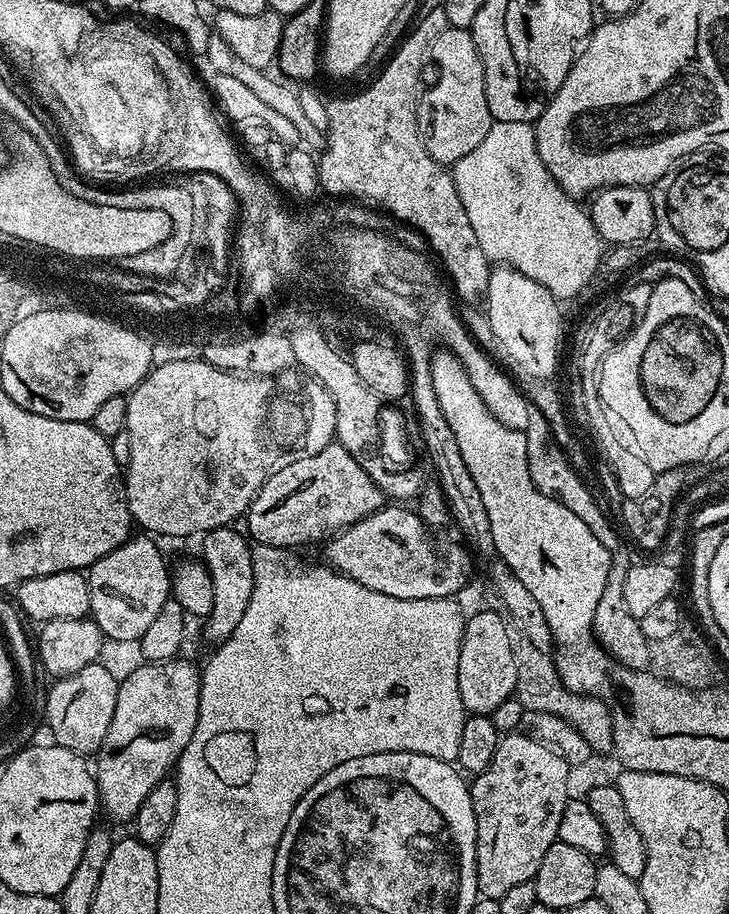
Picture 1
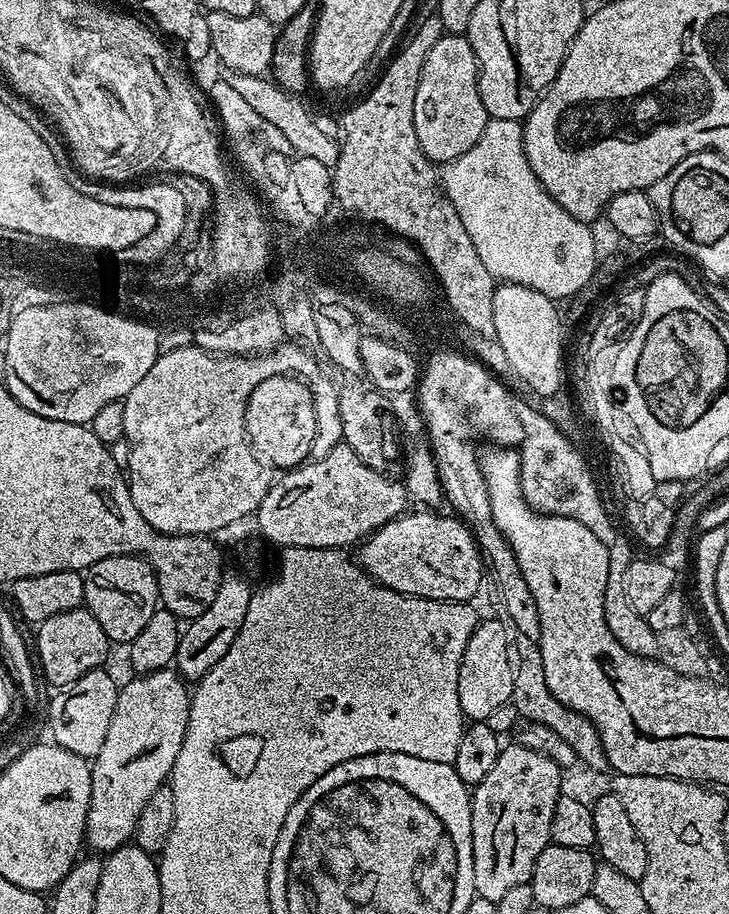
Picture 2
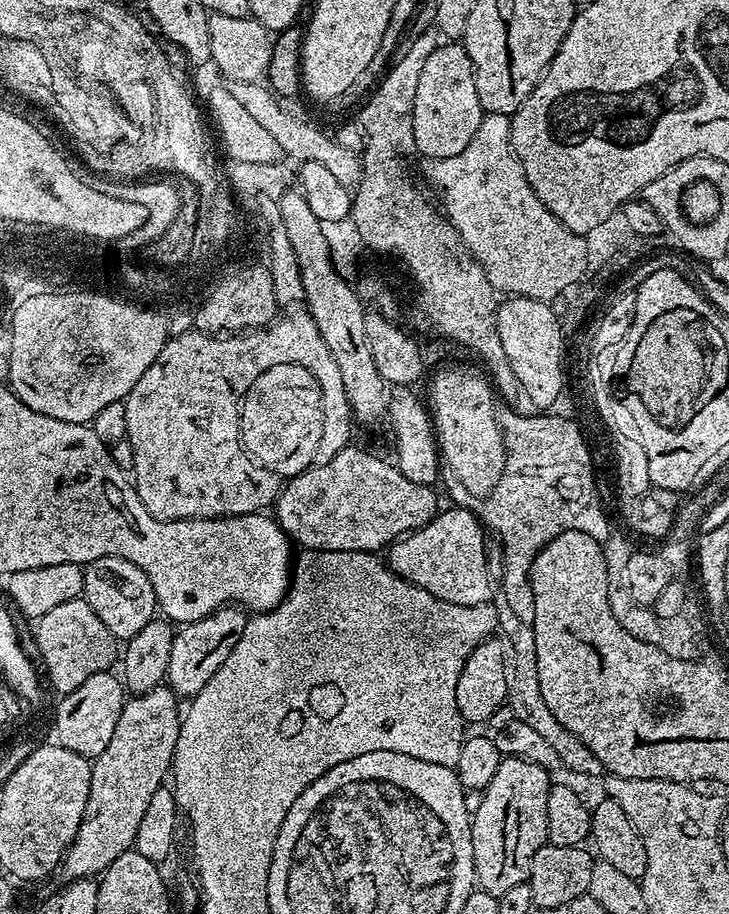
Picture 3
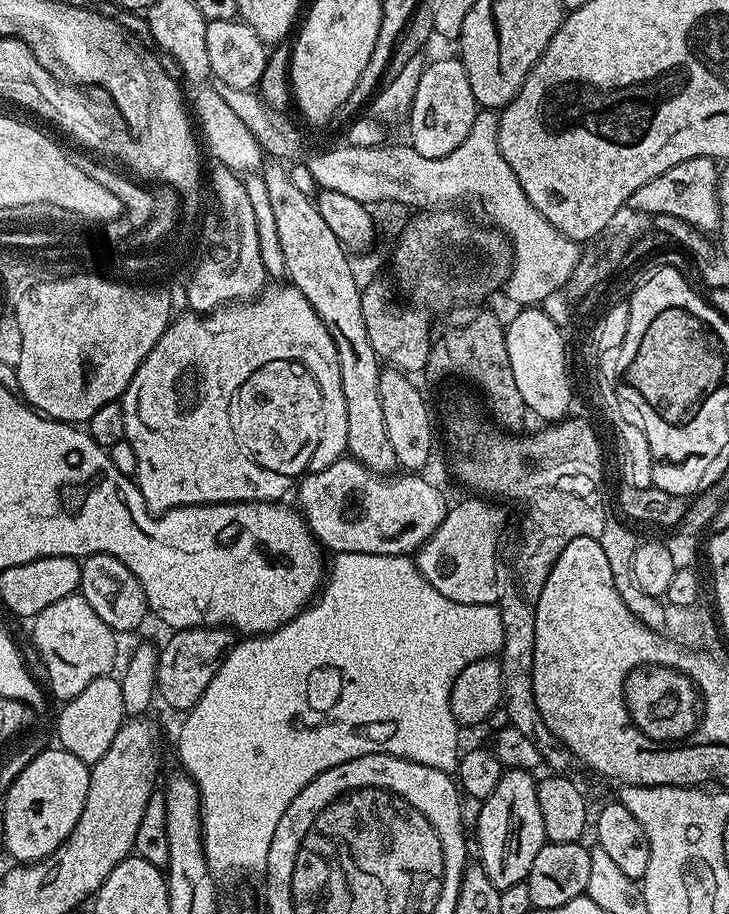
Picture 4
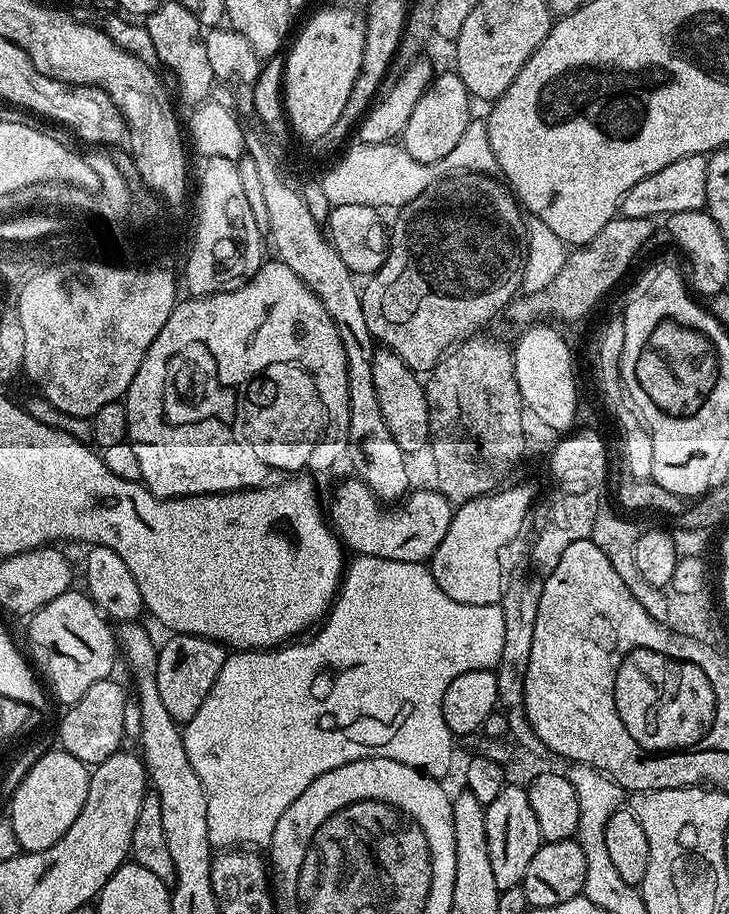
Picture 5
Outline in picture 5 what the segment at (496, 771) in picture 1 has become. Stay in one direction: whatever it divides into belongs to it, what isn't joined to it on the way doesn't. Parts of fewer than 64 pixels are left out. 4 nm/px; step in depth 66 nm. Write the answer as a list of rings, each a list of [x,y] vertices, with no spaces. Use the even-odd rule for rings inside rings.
[[[505,783],[502,794],[494,798],[484,809],[486,818],[486,844],[490,850],[490,867],[494,869],[494,882],[498,882],[501,890],[523,885],[526,869],[534,854],[538,854],[540,831],[538,818],[534,818],[534,810],[530,807],[527,787]]]

